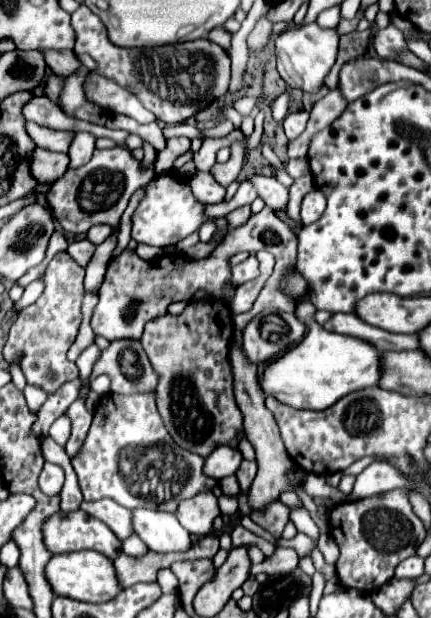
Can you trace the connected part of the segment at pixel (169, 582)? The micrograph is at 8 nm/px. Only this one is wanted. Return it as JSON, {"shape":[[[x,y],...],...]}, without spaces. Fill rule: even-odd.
{"shape":[[[167,568],[167,570],[159,570],[157,582],[161,584],[161,590],[163,590],[165,594],[173,594],[173,592],[177,592],[177,588],[179,588],[179,580],[177,580],[177,576],[175,576],[169,568]]]}

